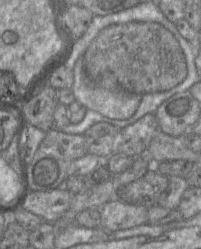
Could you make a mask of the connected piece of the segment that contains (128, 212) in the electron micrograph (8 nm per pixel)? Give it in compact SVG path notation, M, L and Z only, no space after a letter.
M114 198L99 208L99 228L108 232L129 229L147 222L147 208Z

